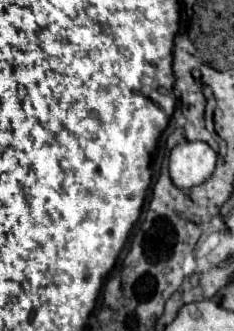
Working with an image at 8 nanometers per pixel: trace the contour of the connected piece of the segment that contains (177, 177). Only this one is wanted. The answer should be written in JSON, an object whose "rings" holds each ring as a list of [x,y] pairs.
{"rings":[[[183,141],[179,143],[169,157],[171,181],[179,189],[191,189],[205,183],[217,163],[217,153],[203,141]]]}

